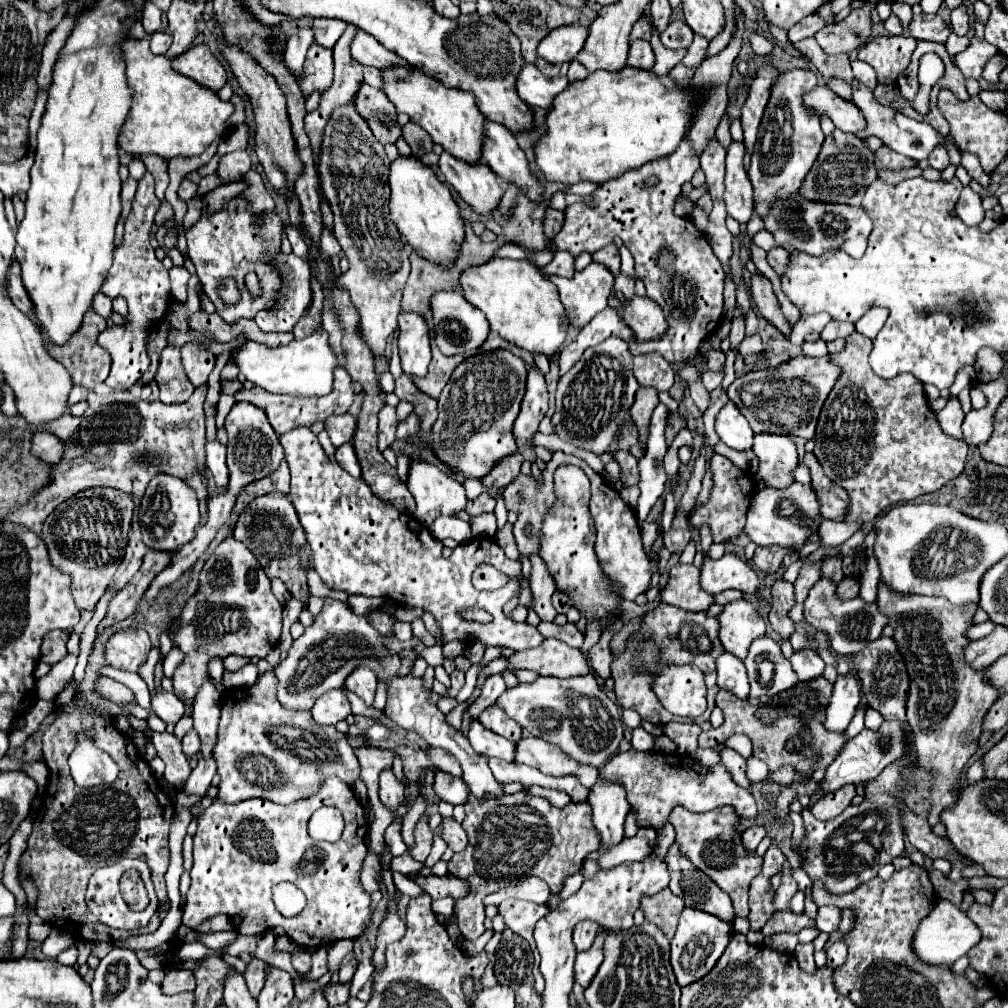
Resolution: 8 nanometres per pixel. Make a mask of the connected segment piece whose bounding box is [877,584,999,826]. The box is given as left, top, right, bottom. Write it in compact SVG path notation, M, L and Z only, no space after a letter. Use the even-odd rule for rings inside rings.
M879 584L879 594L877 594L879 610L889 618L889 626L895 628L893 640L905 658L907 664L907 674L909 674L909 694L905 700L907 708L907 720L913 730L913 744L917 756L921 756L921 766L935 772L935 784L931 788L931 814L929 814L929 824L935 826L939 822L939 812L949 808L953 804L953 792L961 788L959 784L959 774L963 766L969 762L969 758L977 750L977 740L981 736L981 720L989 706L997 700L999 688L995 688L987 680L987 668L975 670L967 664L965 660L965 648L971 644L971 640L965 636L965 632L973 626L973 614L977 610L977 604L963 604L963 606L953 606L945 598L937 596L901 596L883 584Z

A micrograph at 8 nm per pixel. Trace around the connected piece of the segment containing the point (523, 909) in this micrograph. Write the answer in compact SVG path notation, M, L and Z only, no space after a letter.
M507 898L503 900L498 906L498 913L505 918L505 924L507 928L515 930L519 936L523 936L529 943L531 951L534 956L534 988L537 990L537 994L543 992L543 976L539 970L540 954L537 950L533 931L535 928L535 922L549 914L547 906L539 906L539 904L533 904L533 902L527 902L527 900L517 900L517 898Z

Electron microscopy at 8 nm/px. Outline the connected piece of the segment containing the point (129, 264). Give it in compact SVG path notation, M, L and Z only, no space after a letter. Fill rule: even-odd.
M147 172L139 180L139 188L137 188L137 194L133 200L131 214L125 220L125 240L119 248L115 248L113 266L105 278L103 288L101 288L101 292L107 294L109 298L123 296L129 304L125 324L123 326L113 324L113 326L105 328L97 338L101 348L105 348L111 354L111 372L109 372L109 378L105 382L115 390L129 388L147 371L150 365L147 340L149 340L151 330L157 326L161 316L167 312L169 305L171 288L169 273L162 261L155 256L153 246L149 244L153 218L155 218L155 212L159 210L160 204L161 201L155 194L154 178ZM153 294L156 296L155 304L153 304Z

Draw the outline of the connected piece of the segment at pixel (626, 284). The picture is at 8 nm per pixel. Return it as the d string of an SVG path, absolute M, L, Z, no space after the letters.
M619 274L619 276L615 278L615 292L619 292L623 298L631 300L631 298L635 296L635 292L633 292L633 284L635 284L635 278L629 278L629 276Z

